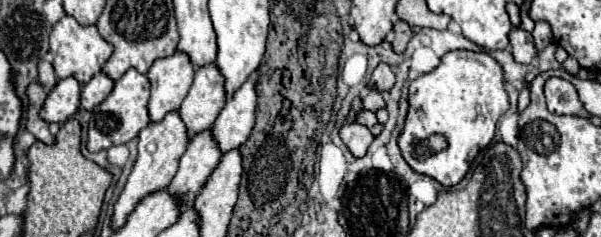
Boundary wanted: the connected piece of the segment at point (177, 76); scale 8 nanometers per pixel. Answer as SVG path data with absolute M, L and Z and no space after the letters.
M176 52L174 56L156 60L146 76L150 80L148 114L152 122L160 122L168 112L176 112L186 98L194 68L186 54Z

